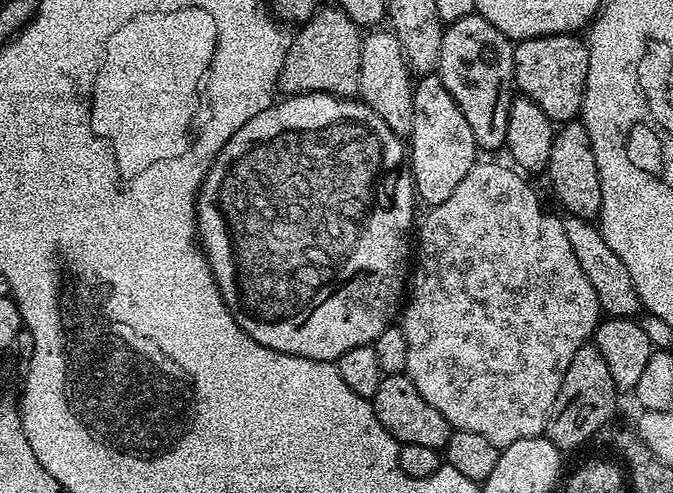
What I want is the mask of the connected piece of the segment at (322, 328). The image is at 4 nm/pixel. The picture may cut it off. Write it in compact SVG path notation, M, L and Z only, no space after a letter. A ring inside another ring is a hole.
M307 92L301 96L277 99L266 110L254 114L254 118L250 118L250 122L246 122L246 126L239 128L228 139L226 146L220 148L219 154L214 158L214 162L208 167L208 173L200 187L200 193L196 195L196 233L198 242L204 249L204 256L208 259L212 276L216 280L220 296L224 299L224 305L228 307L228 311L232 313L232 317L236 319L238 326L242 326L242 330L246 335L254 338L254 342L266 346L270 350L278 350L291 356L301 356L311 360L331 360L335 362L339 360L342 354L346 354L346 350L354 350L354 346L375 345L378 334L382 334L382 330L386 330L393 323L392 315L395 312L397 315L401 311L402 301L406 296L406 281L410 276L410 240L408 244L408 231L412 228L412 211L415 208L418 208L418 197L416 187L412 184L412 170L409 157L406 155L405 141L396 136L390 130L390 126L386 126L386 122L382 122L382 118L378 118L378 114L374 114L374 110L370 110L359 99L331 96L325 92Z

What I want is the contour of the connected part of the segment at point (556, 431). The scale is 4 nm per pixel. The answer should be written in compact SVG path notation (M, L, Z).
M595 343L583 344L578 354L574 354L570 366L566 366L566 378L562 378L558 398L554 398L554 406L550 406L544 436L564 454L568 454L571 448L582 447L613 419L611 416L616 408L616 395L618 389L614 378L610 378L610 366L606 366L606 358L602 358Z

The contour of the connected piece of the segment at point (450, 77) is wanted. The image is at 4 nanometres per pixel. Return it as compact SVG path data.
M479 14L458 18L447 25L442 34L438 75L442 86L450 90L450 98L458 102L458 110L466 117L477 149L504 148L508 111L514 99L513 47L513 41Z

